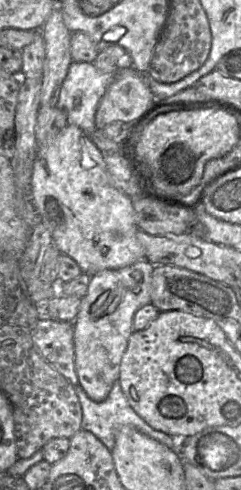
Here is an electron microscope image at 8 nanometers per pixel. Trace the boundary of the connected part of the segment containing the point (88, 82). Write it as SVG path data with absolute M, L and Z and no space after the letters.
M72 62L70 64L56 105L57 108L65 112L68 124L79 127L87 135L96 130L95 114L97 107L118 72L120 70L117 70L114 74L101 73L93 63Z

